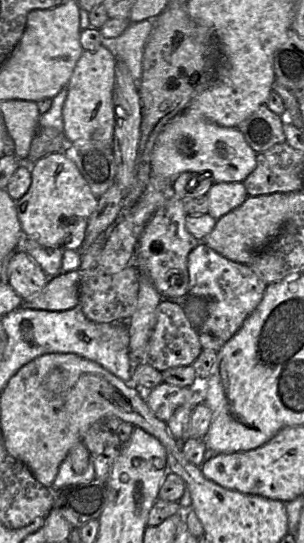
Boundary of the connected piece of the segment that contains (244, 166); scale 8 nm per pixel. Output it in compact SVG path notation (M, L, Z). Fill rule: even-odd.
M186 108L159 133L151 154L151 175L173 180L183 172L196 172L209 174L214 183L243 182L256 167L256 154L238 128L220 126Z

